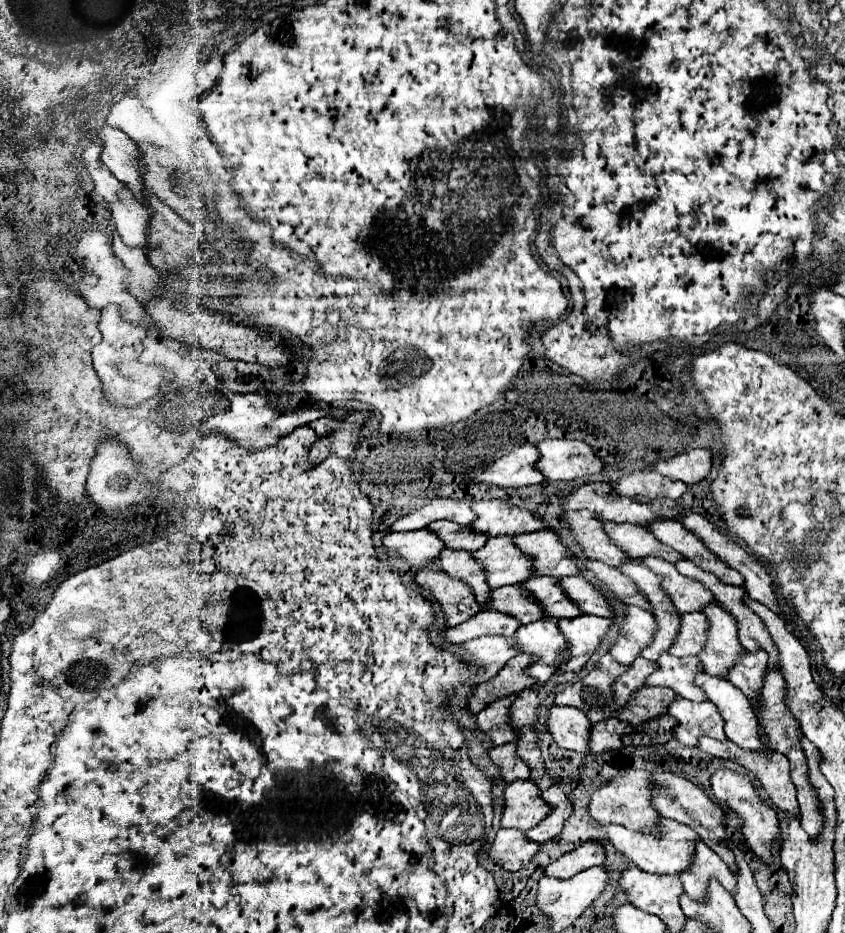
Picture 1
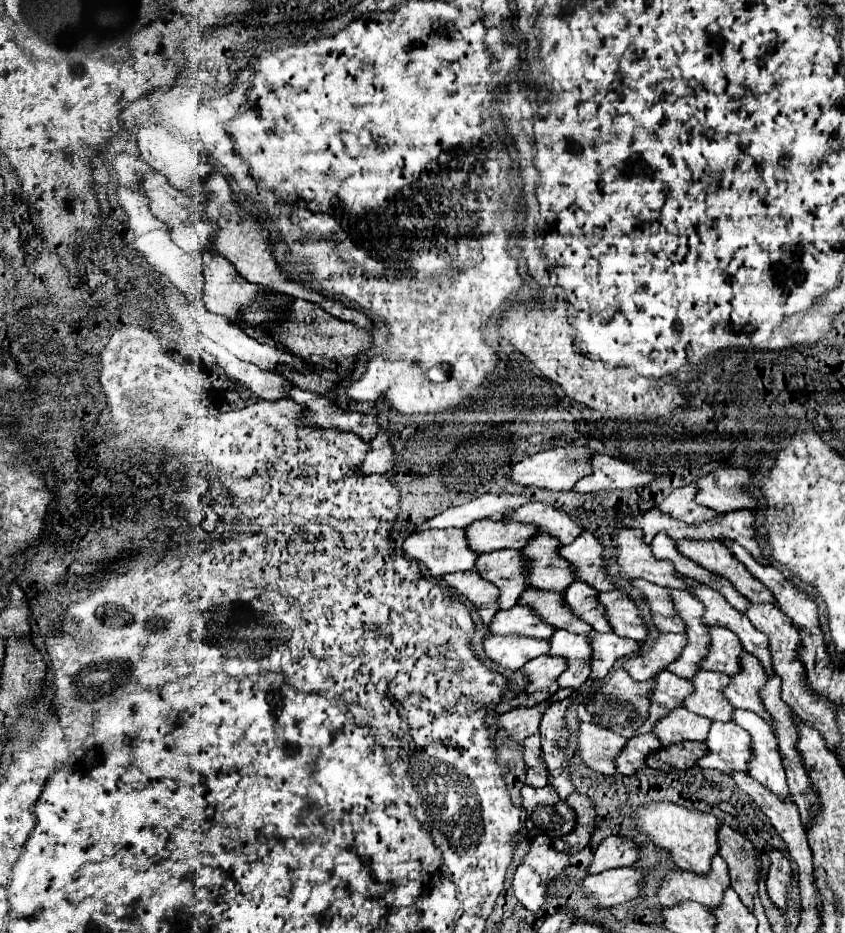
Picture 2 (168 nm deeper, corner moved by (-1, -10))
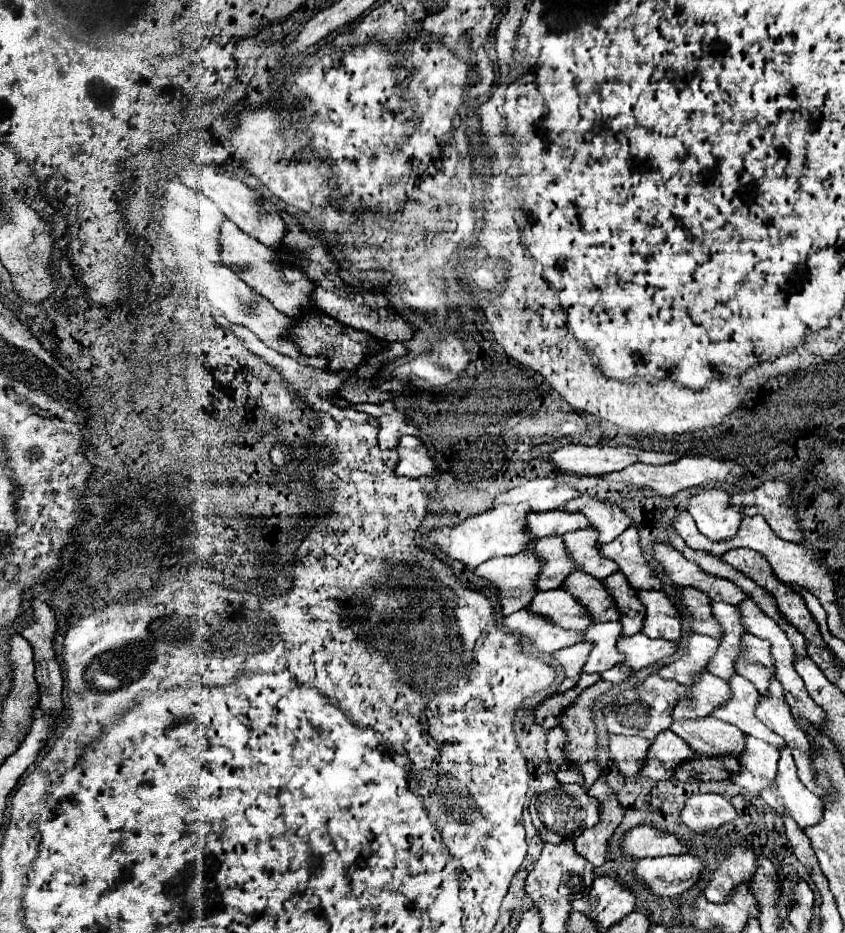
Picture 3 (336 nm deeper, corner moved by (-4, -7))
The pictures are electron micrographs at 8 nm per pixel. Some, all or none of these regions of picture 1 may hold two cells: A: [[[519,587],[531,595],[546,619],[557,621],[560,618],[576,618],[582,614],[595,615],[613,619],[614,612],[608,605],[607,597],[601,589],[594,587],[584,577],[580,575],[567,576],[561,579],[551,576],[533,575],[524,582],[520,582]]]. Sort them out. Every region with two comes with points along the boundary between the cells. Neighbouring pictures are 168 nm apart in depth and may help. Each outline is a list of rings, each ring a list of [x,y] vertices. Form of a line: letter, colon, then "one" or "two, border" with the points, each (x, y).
A: two, border (558, 579), (557, 584), (567, 598), (582, 613)

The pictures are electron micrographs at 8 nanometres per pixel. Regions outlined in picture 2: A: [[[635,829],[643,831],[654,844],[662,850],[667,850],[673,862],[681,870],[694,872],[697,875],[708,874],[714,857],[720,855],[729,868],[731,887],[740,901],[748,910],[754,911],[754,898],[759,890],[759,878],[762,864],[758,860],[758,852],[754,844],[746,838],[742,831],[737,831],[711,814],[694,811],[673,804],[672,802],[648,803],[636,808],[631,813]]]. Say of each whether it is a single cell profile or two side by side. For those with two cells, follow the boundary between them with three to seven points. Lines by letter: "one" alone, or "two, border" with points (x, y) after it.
A: two, border (721, 823), (716, 833), (719, 854)

